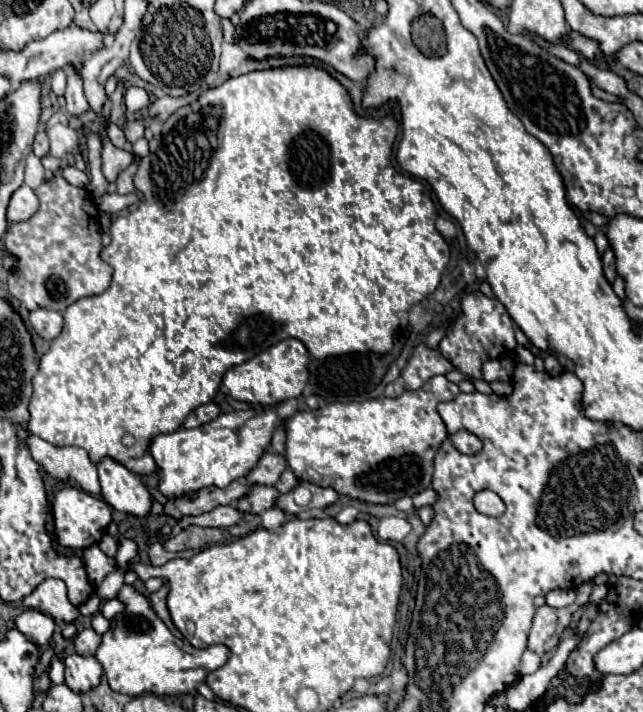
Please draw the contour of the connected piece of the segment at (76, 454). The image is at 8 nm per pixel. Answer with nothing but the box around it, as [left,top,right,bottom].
[16,425,100,495]

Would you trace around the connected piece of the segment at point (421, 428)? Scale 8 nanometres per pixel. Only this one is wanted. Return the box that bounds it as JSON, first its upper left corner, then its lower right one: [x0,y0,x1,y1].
[284,375,460,505]

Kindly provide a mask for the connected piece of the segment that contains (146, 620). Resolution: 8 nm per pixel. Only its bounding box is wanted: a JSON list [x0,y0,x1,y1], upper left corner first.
[100,585,230,695]

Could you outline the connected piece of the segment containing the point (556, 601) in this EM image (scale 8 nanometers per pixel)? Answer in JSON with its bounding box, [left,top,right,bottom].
[546,589,574,607]

